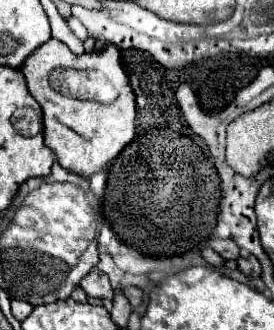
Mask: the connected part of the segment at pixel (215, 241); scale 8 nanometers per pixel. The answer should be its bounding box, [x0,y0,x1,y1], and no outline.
[208,238,240,260]

